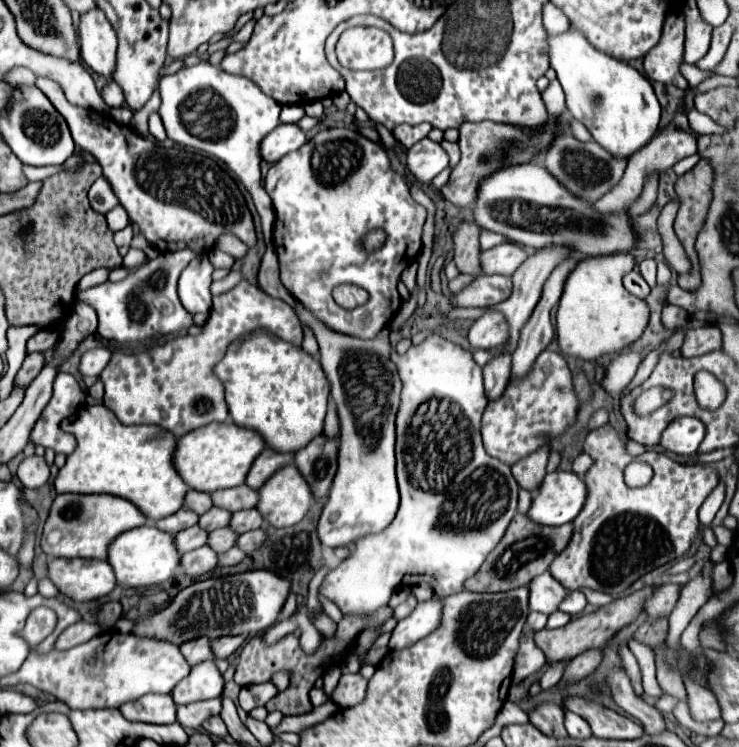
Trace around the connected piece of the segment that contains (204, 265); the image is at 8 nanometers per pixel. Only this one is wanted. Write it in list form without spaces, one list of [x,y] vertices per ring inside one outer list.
[[[198,255],[180,275],[178,297],[188,313],[208,313],[212,307],[212,263],[208,255]]]

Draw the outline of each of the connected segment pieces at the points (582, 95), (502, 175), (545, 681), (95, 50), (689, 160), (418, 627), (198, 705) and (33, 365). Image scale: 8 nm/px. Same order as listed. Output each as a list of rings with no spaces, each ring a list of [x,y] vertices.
[[[570,27],[562,35],[548,35],[548,47],[550,47],[550,67],[556,71],[558,81],[566,93],[566,105],[570,115],[592,133],[598,145],[602,145],[616,157],[628,157],[642,149],[652,139],[652,135],[658,131],[662,109],[650,81],[644,75],[640,75],[632,65],[592,47],[592,43],[574,27]]]
[[[540,163],[506,167],[484,179],[478,191],[474,219],[480,227],[506,235],[516,243],[538,249],[548,245],[566,247],[588,257],[630,253],[640,241],[628,209],[600,213],[594,203],[564,189],[564,185]]]
[[[564,661],[554,663],[552,669],[550,669],[548,673],[544,673],[544,677],[540,677],[540,687],[542,687],[542,691],[548,691],[550,687],[554,687],[554,685],[562,679],[562,673],[564,673]]]
[[[100,9],[80,15],[80,45],[84,63],[98,75],[112,79],[116,65],[116,33]]]
[[[690,155],[690,157],[686,157],[686,159],[682,159],[682,161],[678,161],[672,169],[674,169],[674,173],[676,175],[682,175],[682,173],[686,173],[686,171],[690,171],[696,163],[700,161],[700,157],[698,155]]]
[[[438,597],[418,603],[408,617],[398,621],[398,625],[392,631],[388,647],[406,649],[414,645],[416,641],[424,639],[428,633],[436,629],[436,625],[440,623],[440,617],[442,617],[442,601]]]
[[[208,699],[208,701],[196,701],[194,705],[180,705],[178,707],[178,723],[188,729],[198,729],[208,717],[220,715],[222,699]]]
[[[26,357],[22,369],[20,369],[18,375],[16,375],[14,385],[22,385],[22,387],[26,387],[26,385],[40,373],[42,367],[44,367],[44,357]]]

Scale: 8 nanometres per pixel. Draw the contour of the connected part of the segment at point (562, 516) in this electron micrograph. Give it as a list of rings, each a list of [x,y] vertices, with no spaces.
[[[572,471],[548,473],[532,501],[528,517],[540,525],[564,525],[578,517],[588,499],[588,487]]]

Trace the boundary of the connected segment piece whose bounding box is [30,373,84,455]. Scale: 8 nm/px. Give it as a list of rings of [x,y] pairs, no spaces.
[[[58,373],[54,379],[52,399],[38,417],[30,433],[30,443],[42,445],[44,449],[52,449],[54,453],[70,455],[76,449],[76,437],[62,431],[60,423],[62,419],[76,413],[80,405],[84,405],[84,393],[78,381],[68,373]]]

